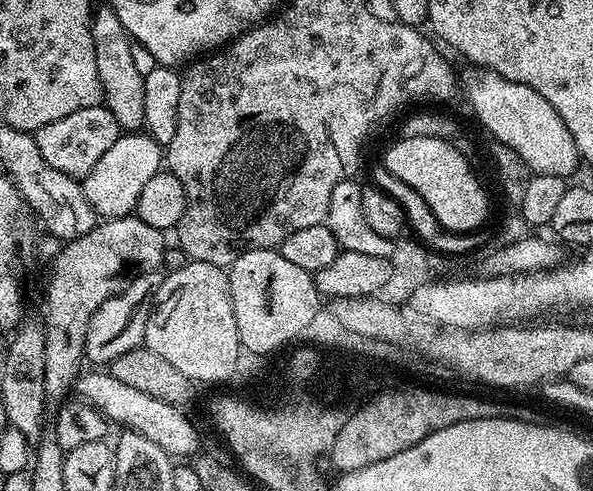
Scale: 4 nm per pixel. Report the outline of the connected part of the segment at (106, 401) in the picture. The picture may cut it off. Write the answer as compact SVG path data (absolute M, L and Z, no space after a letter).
M108 372L94 373L98 374L83 373L76 382L76 394L78 390L77 397L81 401L96 407L111 423L118 425L119 422L126 430L134 430L140 436L148 436L148 440L152 440L152 444L169 454L171 459L186 460L199 453L198 430L190 423L185 409L164 404L164 400L156 400L137 388L131 388Z

